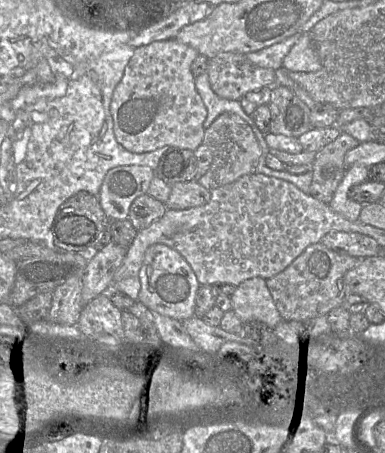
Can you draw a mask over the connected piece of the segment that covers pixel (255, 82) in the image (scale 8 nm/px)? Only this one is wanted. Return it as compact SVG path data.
M219 53L209 59L206 72L214 93L229 100L240 100L247 92L276 85L275 70L254 65L244 53Z

